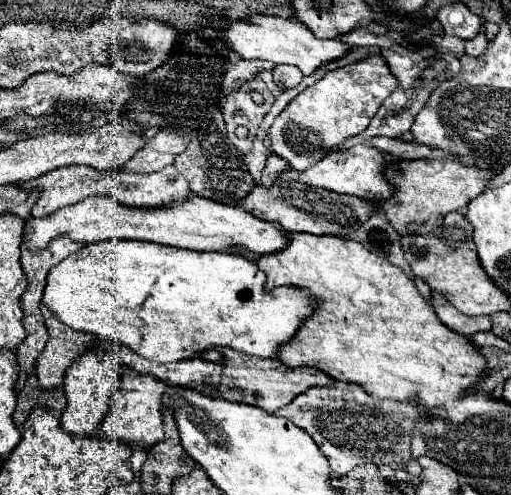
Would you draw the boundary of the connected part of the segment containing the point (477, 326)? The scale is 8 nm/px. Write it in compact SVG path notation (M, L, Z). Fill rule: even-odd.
M433 292L431 304L435 308L437 318L457 334L471 336L471 334L481 332L481 330L491 330L489 316L465 316L463 312L459 312L451 304L447 304L447 300L443 300L443 296L439 296L437 292Z

